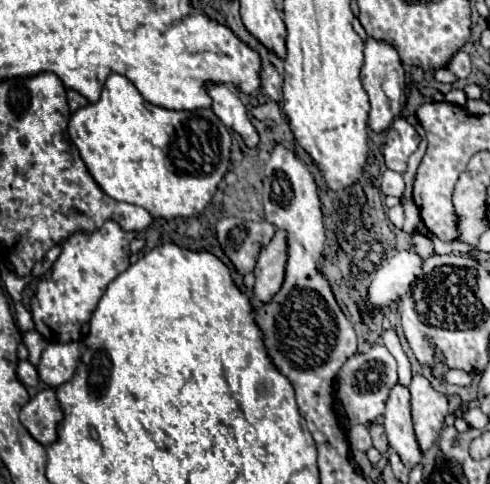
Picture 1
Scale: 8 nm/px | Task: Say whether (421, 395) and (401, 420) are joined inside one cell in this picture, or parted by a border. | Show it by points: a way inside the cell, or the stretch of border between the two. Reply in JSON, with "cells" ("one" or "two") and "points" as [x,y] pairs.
{"cells":"two","points":[[408,387],[411,396],[411,415],[413,420],[413,427],[416,433],[416,438],[418,439],[420,445],[420,450],[422,450],[424,454]]}

